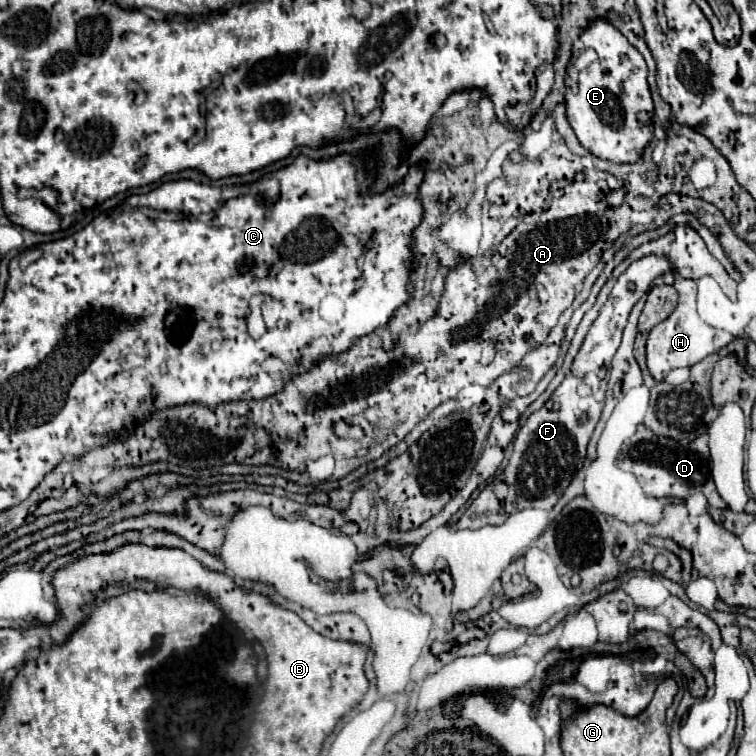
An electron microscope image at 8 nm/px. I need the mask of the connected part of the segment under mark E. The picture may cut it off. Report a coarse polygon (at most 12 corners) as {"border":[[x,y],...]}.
{"border":[[595,18],[575,40],[597,60],[567,78],[581,146],[633,164],[653,140],[643,56]]}

